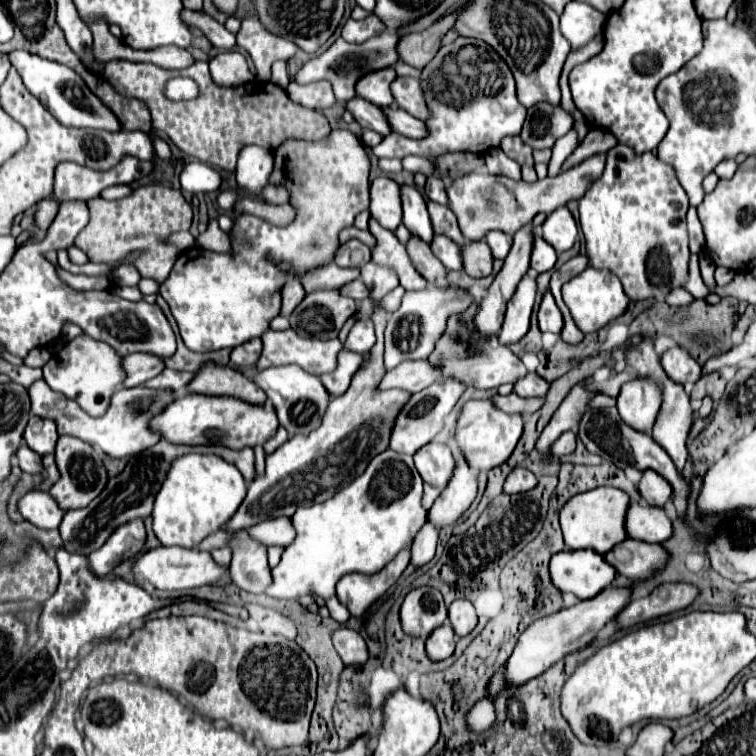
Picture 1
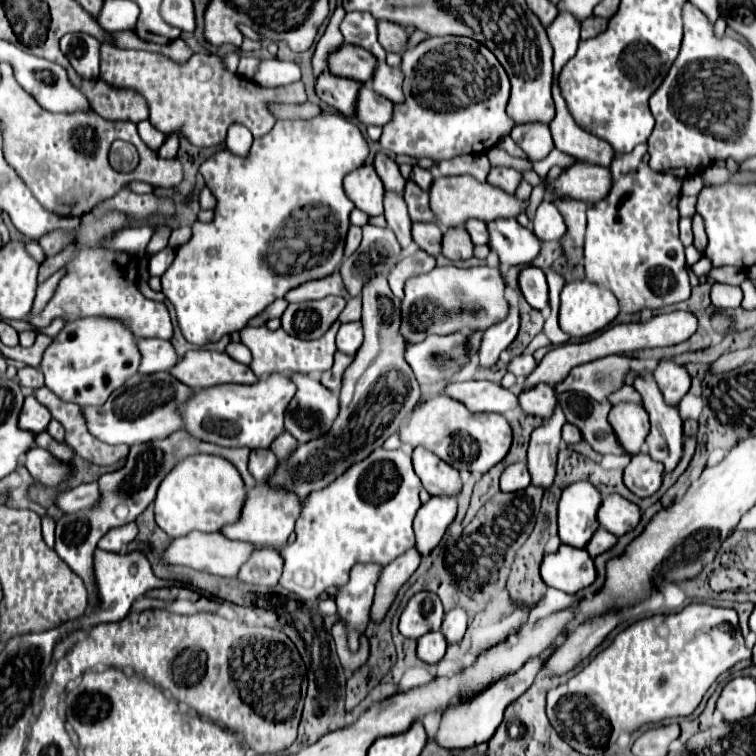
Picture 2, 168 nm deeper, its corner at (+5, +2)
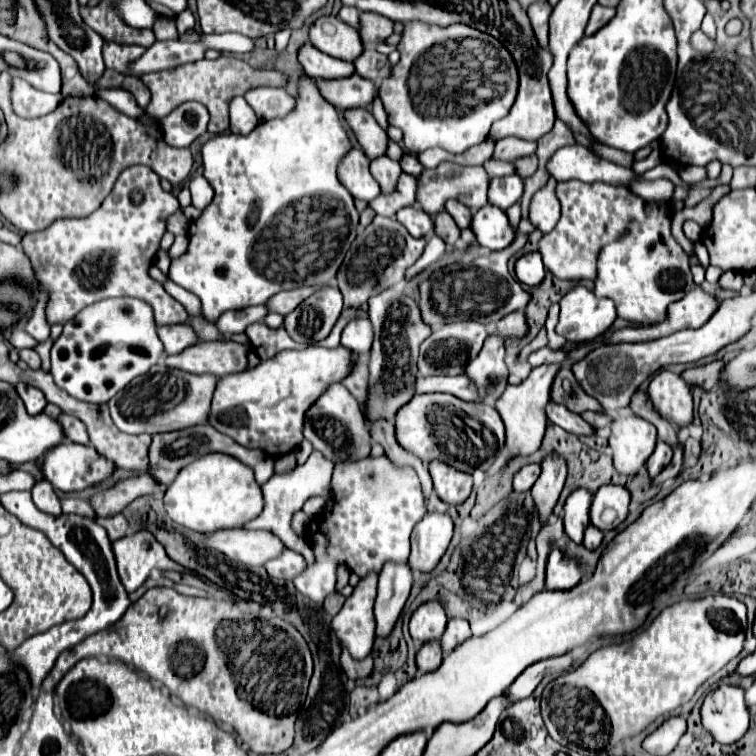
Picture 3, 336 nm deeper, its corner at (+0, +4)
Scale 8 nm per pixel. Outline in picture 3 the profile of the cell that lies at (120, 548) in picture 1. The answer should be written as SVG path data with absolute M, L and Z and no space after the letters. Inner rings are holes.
M115 514L115 516L109 516L109 518L99 518L97 522L107 530L111 542L119 540L121 536L125 536L127 528L129 528L129 524L127 524L127 520L125 520L123 514Z

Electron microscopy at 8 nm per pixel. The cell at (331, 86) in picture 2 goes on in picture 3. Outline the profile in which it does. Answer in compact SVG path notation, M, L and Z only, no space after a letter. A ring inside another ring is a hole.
M305 44L299 50L299 62L307 76L313 80L339 80L355 74L355 66L351 62L341 62L333 56L325 56L311 44Z

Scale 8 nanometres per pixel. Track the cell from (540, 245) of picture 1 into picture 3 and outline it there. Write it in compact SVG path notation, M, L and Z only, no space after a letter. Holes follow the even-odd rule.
M491 204L475 212L471 230L475 232L477 242L489 250L503 250L511 246L517 236L507 214Z

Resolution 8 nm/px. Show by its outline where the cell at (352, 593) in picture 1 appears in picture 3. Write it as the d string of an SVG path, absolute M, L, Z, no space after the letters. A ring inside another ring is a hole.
M369 572L359 580L353 594L345 600L341 612L333 618L333 632L355 660L365 658L371 652L375 640L373 604L377 596L377 572Z

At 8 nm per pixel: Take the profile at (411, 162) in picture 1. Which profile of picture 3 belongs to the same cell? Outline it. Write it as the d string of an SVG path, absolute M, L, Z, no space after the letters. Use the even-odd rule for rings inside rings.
M487 160L487 162L483 162L483 168L487 170L489 178L511 174L513 172L513 166L509 162L501 162L501 160Z

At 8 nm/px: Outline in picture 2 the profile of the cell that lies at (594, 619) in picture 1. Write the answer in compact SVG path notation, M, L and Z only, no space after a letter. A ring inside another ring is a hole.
M556 644L546 650L544 654L540 654L538 658L526 662L518 672L494 682L488 690L480 692L476 698L468 700L468 702L456 702L452 704L444 714L442 714L442 720L440 720L440 728L434 736L434 740L438 742L438 746L446 748L446 750L464 750L464 748L472 748L472 746L478 746L482 742L488 742L492 738L492 734L496 732L496 728L500 726L502 722L502 716L504 716L504 710L510 702L514 702L518 696L522 696L530 684L534 682L534 678L540 674L542 666L544 666L544 660L556 650Z

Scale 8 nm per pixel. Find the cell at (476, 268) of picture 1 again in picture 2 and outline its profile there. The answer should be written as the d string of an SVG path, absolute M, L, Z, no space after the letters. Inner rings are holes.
M454 226L452 230L444 232L442 238L442 254L450 260L466 260L472 258L472 240L464 226Z

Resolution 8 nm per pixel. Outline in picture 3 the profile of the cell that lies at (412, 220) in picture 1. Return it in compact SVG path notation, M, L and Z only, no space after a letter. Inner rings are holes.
M345 112L345 120L355 132L369 160L377 160L387 154L387 132L377 124L371 112Z

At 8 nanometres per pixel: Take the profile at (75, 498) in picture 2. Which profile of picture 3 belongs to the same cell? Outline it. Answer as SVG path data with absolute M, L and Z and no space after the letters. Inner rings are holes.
M139 472L137 476L115 482L109 490L93 494L87 502L95 510L97 518L107 518L123 512L135 498L151 494L155 488L157 484L153 484L153 478L147 472Z

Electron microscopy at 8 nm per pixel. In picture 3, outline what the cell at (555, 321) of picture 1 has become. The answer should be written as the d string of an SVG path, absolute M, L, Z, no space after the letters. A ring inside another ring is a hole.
M531 252L531 254L521 256L515 264L515 274L517 274L519 282L523 282L527 286L539 286L545 280L545 266L541 260L541 254Z

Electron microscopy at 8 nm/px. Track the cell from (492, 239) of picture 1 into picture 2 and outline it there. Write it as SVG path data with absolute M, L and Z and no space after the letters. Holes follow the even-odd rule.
M472 218L472 222L466 222L464 226L466 226L466 230L468 230L468 234L470 234L474 244L488 244L488 232L486 232L486 224L484 222Z

